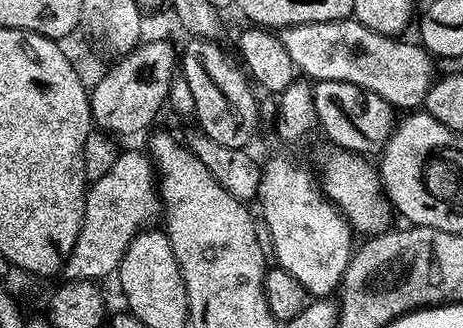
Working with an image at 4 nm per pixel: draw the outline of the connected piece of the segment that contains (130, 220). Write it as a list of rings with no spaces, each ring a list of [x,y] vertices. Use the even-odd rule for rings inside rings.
[[[137,150],[118,153],[111,169],[86,189],[83,224],[79,228],[75,248],[65,261],[64,277],[79,282],[97,282],[108,274],[109,277],[116,275],[131,242],[162,210],[159,182],[150,155],[145,152],[140,154]]]

